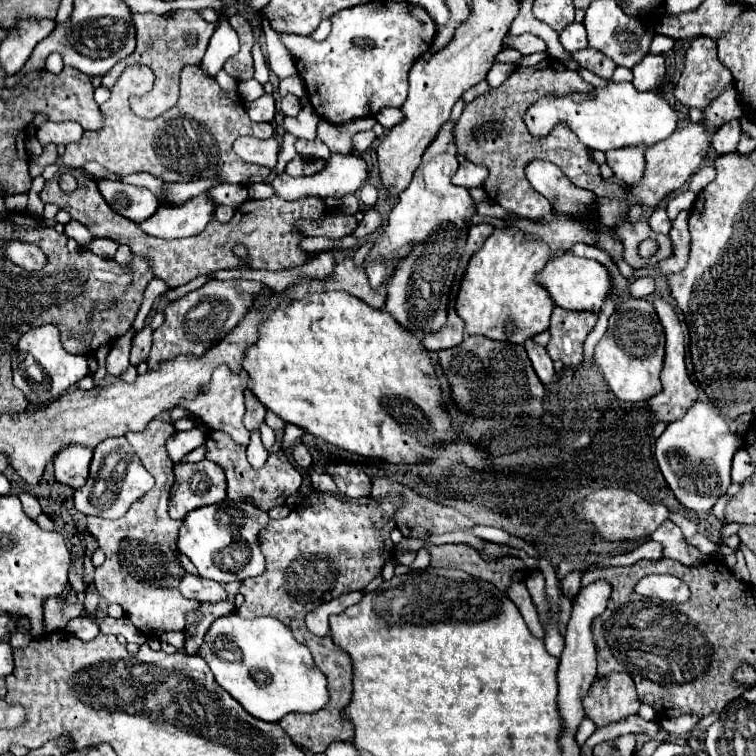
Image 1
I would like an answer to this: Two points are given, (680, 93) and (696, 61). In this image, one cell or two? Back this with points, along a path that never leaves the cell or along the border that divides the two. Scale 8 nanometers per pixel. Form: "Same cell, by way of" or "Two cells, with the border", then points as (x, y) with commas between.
Same cell, by way of (685, 95)

